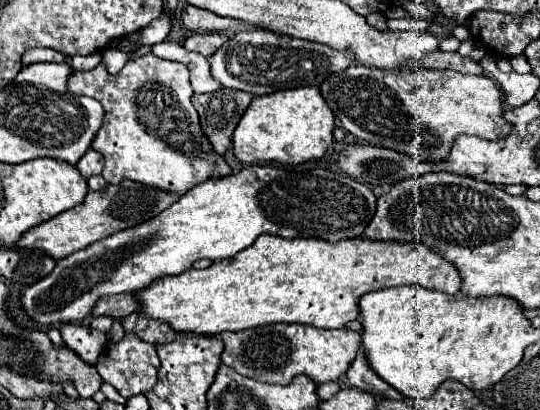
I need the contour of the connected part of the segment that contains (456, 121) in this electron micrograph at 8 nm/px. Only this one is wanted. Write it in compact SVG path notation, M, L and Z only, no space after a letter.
M352 65L346 71L328 75L320 85L320 93L348 133L368 141L370 145L412 155L416 161L438 163L448 159L448 151L454 147L454 141L460 135L476 135L498 141L512 133L512 125L502 117L502 91L496 87L496 81L482 75L462 75L456 71L438 71L426 67L414 71L382 71L364 65Z

